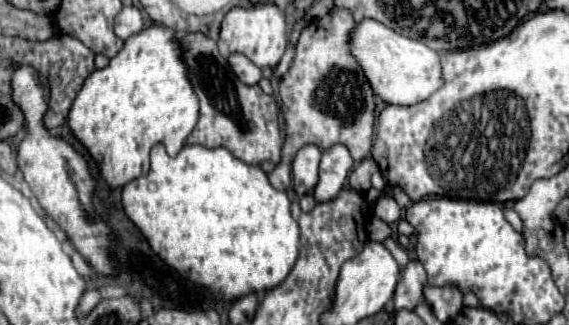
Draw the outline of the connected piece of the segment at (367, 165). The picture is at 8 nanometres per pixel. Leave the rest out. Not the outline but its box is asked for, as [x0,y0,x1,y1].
[348,156,378,192]

